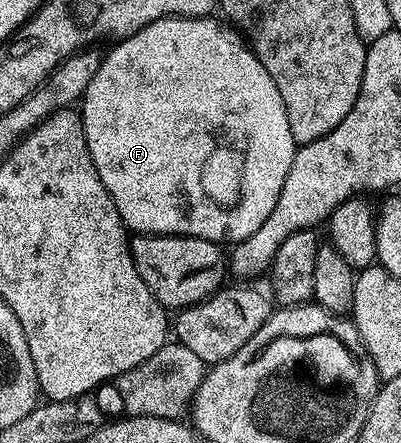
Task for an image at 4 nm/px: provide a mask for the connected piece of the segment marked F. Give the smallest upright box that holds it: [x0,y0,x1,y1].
[80,16,296,246]

